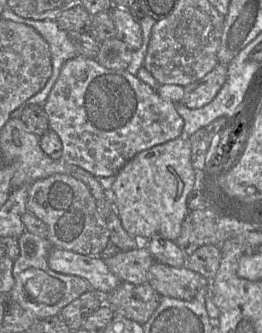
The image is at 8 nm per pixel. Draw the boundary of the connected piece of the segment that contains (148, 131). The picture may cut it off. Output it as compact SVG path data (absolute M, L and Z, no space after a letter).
M77 55L66 61L52 87L43 109L49 127L62 143L61 159L76 165L96 178L115 177L136 154L155 145L184 135L184 120L171 101L162 99L156 90L125 70L108 69L96 59Z

